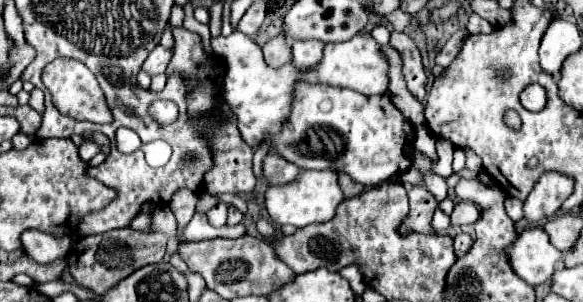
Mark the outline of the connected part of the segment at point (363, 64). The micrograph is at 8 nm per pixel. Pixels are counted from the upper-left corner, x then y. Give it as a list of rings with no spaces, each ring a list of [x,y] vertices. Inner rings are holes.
[[[357,33],[353,39],[343,43],[327,43],[323,59],[315,67],[303,71],[301,81],[347,87],[363,95],[381,95],[389,87],[389,61],[381,53],[381,47],[371,33]]]

